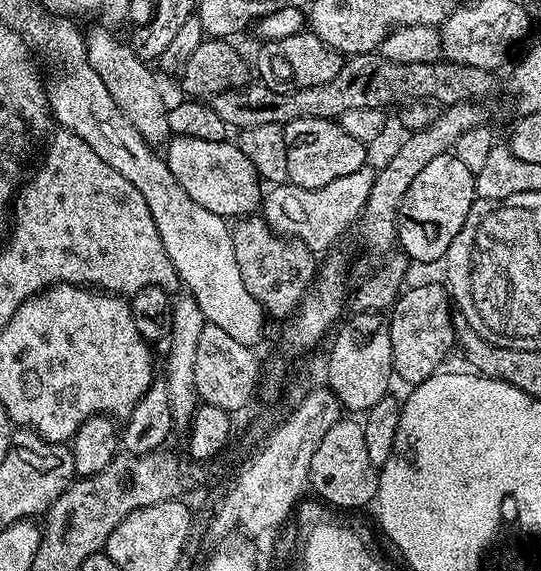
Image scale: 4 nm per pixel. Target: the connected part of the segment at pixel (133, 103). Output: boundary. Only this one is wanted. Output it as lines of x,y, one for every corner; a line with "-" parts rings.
97,26
85,37
87,54
89,55
89,65
103,78
107,90
111,90
111,98
127,114
131,126
139,130
139,134
151,145
161,146
170,139
171,133
167,114
169,108
165,104
165,96
161,93
161,84
157,81
157,76
152,72
150,65
146,61
140,60
135,54
135,50
128,43
125,44
117,36
112,36
110,29
105,26

